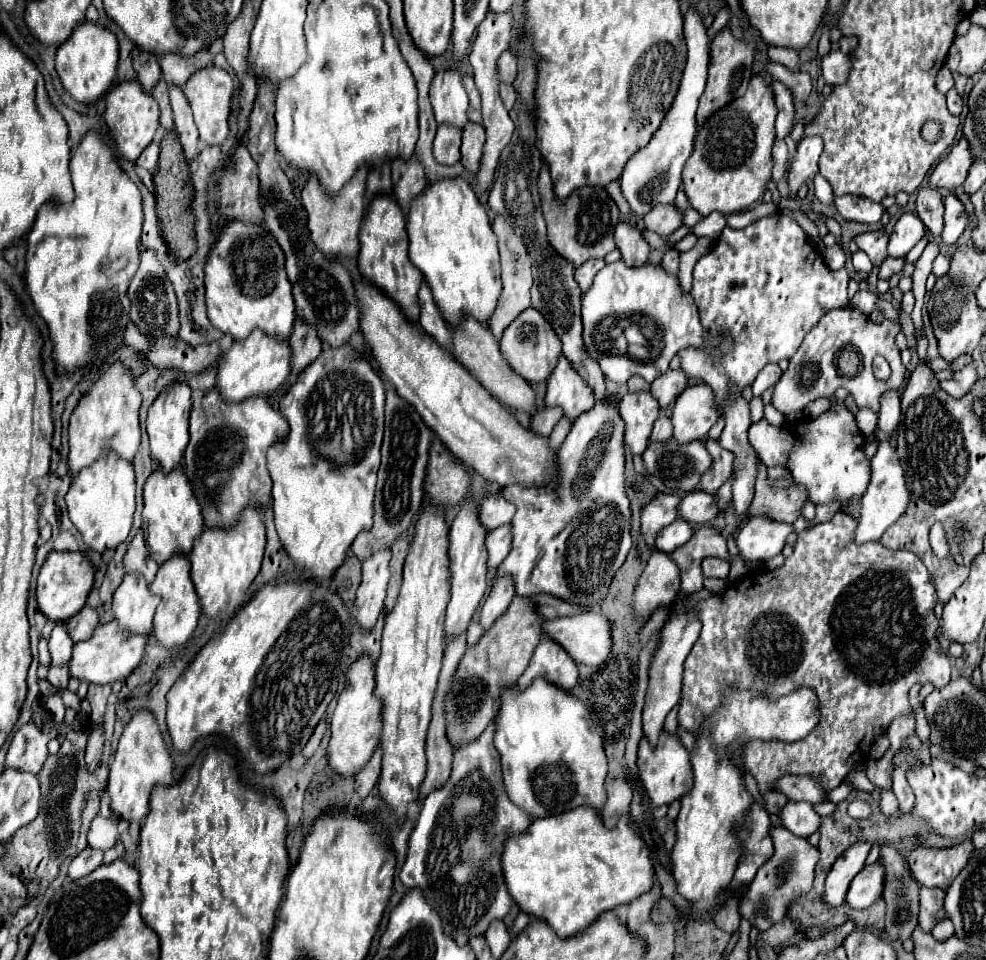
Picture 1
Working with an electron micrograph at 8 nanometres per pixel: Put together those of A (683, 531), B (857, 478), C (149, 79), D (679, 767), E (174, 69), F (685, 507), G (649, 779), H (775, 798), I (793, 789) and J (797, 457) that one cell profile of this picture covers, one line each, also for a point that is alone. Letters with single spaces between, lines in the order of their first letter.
A
B J
C
D G
E
F
H
I

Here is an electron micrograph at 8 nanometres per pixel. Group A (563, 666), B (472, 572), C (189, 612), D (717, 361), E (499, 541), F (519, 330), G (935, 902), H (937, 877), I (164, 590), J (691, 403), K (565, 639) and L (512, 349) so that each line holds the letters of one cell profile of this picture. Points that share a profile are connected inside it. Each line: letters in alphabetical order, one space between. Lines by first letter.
A
B
C I
D
E
F L
G
H
J
K

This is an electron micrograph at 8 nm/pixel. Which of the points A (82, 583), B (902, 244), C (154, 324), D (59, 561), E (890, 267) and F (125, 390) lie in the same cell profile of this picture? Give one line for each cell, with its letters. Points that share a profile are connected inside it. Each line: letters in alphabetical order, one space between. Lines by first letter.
A D
B
C
E
F

